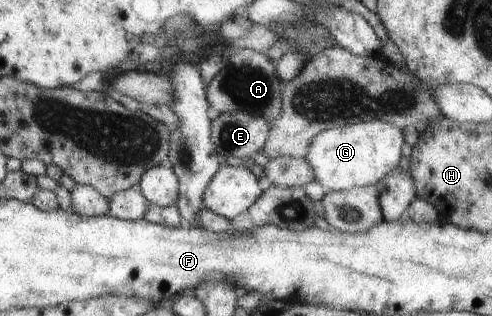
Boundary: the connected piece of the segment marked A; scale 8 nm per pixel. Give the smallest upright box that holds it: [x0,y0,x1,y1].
[206,48,285,125]

